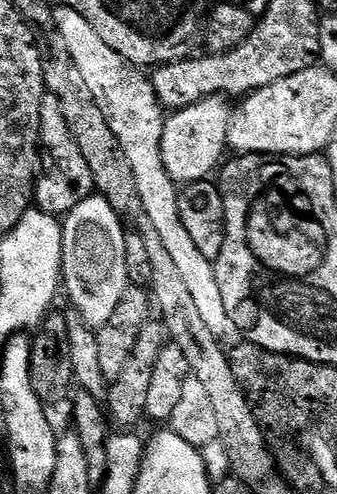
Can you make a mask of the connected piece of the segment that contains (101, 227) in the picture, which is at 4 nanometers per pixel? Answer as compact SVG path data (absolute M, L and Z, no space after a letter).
M99 194L88 196L64 217L61 226L61 278L76 315L86 328L99 329L111 318L123 290L130 288L127 258L123 254L126 225L117 211Z

